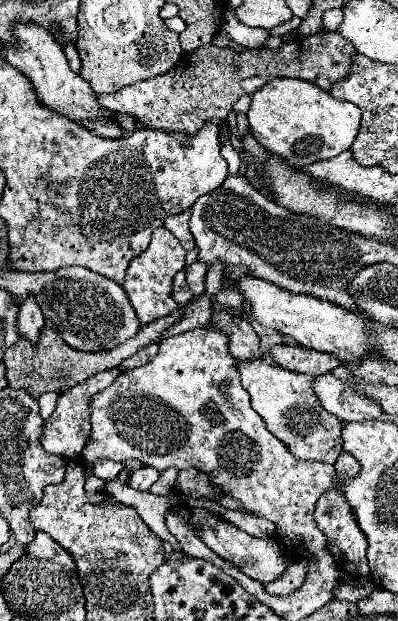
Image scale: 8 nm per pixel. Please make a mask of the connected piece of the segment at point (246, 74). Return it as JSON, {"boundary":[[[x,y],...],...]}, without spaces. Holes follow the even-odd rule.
{"boundary":[[[319,31],[315,35],[297,35],[301,39],[283,43],[279,49],[251,49],[233,51],[229,47],[207,45],[199,51],[185,53],[171,71],[139,81],[135,85],[117,91],[115,95],[101,95],[99,103],[115,113],[131,115],[143,129],[159,131],[183,131],[195,135],[207,121],[221,125],[241,95],[251,95],[275,77],[295,77],[309,81],[325,91],[333,83],[349,75],[349,63],[357,53],[345,39],[339,39],[333,31]],[[171,107],[175,113],[171,113]]]}

